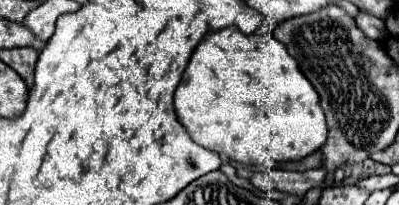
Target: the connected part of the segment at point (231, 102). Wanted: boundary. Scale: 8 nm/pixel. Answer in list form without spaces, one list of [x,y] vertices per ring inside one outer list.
[[[234,27],[210,33],[202,39],[176,89],[174,105],[178,121],[186,127],[194,141],[242,165],[302,161],[318,151],[326,143],[328,135],[318,93],[302,75],[298,63],[288,55],[286,47],[282,47],[282,43],[278,43],[272,35],[242,35]]]

